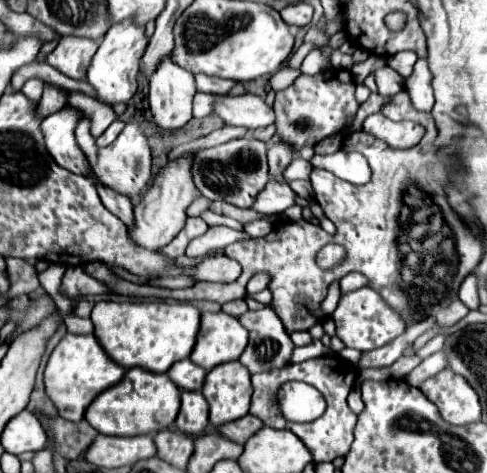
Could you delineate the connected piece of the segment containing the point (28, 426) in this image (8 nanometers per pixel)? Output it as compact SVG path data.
M28 410L14 416L2 432L2 446L10 454L38 452L46 448L46 444L48 444L48 436L44 428L40 426L38 418Z

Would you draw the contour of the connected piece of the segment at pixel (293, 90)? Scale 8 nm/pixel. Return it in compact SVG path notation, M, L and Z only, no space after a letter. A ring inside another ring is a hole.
M328 68L326 74L300 76L290 88L276 92L274 110L276 110L276 132L282 140L294 142L296 150L304 144L316 144L326 136L338 132L348 114L356 114L358 102L354 98L354 80L348 70ZM288 136L288 138L286 138ZM294 138L294 140L292 140Z

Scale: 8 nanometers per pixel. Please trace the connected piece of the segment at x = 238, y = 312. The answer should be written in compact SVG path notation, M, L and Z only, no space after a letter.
M234 300L234 302L228 302L222 306L224 312L232 314L232 316L242 316L242 312L248 312L248 306L244 300Z

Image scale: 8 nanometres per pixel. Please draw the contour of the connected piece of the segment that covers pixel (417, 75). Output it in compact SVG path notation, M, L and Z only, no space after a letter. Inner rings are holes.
M420 58L414 66L410 78L406 78L406 88L412 98L412 104L418 110L430 112L434 106L434 92L432 92L432 72L426 58Z

